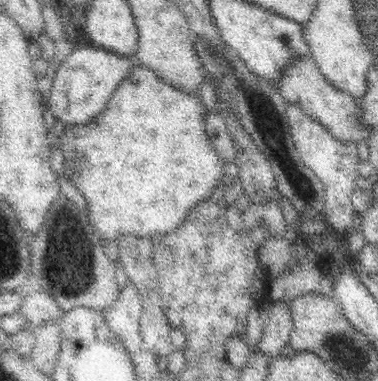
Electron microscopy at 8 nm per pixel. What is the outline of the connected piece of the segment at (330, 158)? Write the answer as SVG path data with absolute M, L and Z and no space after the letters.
M288 104L286 113L301 161L315 174L315 177L318 177L323 186L324 219L333 231L343 233L344 229L352 223L354 209L350 199L357 188L357 180L360 179L357 171L360 159L356 145L352 143L343 145L335 141L319 122L307 117L297 105Z

